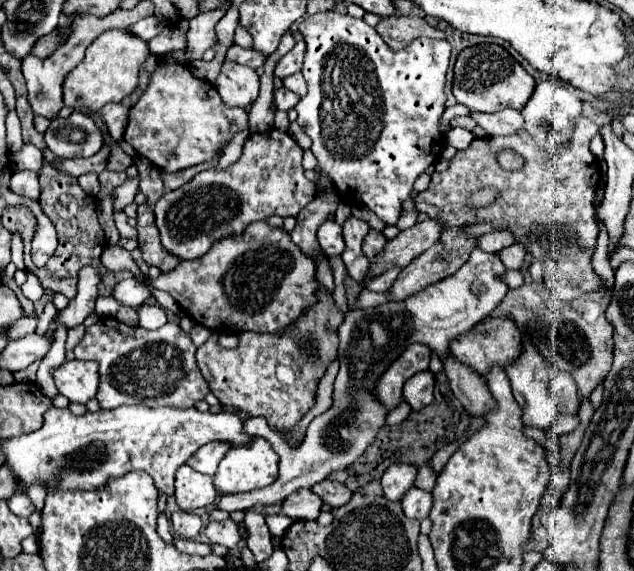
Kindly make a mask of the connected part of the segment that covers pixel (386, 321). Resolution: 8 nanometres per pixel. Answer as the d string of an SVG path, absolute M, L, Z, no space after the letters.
M474 250L464 268L444 278L444 282L436 282L432 290L422 290L416 298L408 298L408 302L386 302L376 308L350 310L338 328L340 372L334 382L332 406L310 422L306 438L296 450L278 452L280 476L272 486L246 494L224 494L216 508L234 512L282 502L292 492L310 488L324 480L330 472L348 468L368 444L372 444L372 438L384 426L388 412L372 396L372 388L380 374L414 342L430 346L440 358L444 358L448 354L448 342L456 332L470 330L474 324L490 316L490 312L502 302L508 292L504 272L506 268L500 258Z

